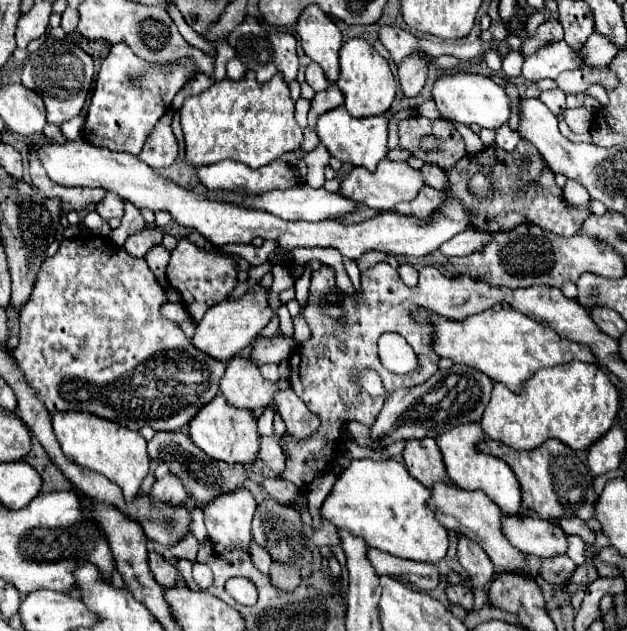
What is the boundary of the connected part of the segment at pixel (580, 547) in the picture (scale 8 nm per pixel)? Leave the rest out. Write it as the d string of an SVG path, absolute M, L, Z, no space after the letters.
M568 535L568 543L570 543L570 549L568 549L568 557L576 563L576 565L582 565L588 557L588 545L580 539L580 537L574 537L574 535Z

